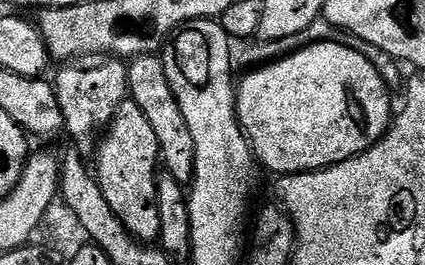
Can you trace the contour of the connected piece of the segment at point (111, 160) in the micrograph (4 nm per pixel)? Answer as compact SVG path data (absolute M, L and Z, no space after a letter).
M132 101L119 105L115 117L109 126L104 128L96 144L96 159L97 184L101 186L103 197L107 197L107 205L111 205L111 213L115 213L115 217L119 217L119 221L123 221L128 231L141 242L149 245L160 240L157 200L157 180L161 163L159 137L155 137L155 132L151 130L151 121L147 121L147 113L143 113L139 105Z

